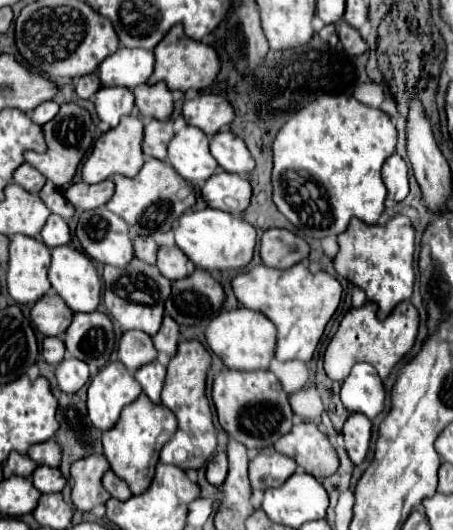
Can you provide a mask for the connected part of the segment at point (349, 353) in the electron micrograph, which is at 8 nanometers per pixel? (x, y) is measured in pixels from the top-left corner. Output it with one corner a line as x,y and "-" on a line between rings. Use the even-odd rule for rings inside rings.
409,300
399,302
399,306
395,306
395,310
385,320
379,320
375,316
375,304
373,302
367,302
361,308
351,308
343,316
337,334
333,336
333,340
329,342
329,346
325,350
327,376
331,380
343,382
349,376
353,364
367,362
379,372
381,380
385,380
389,376
389,372
393,370
393,366
413,348
415,336
417,336
417,326
419,326
417,308

